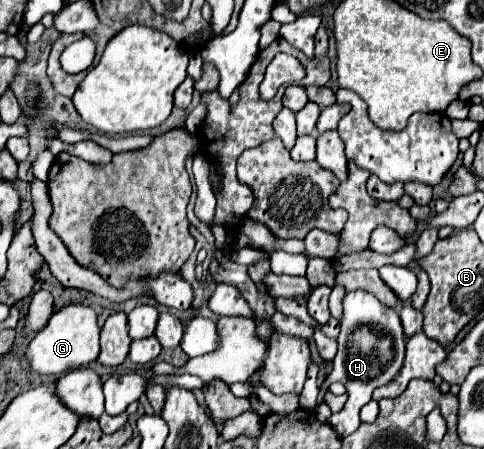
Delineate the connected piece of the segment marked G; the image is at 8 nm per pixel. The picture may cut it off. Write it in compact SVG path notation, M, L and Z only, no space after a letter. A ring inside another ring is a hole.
M70 304L54 312L48 324L32 338L32 342L28 344L26 360L30 364L30 370L38 374L60 376L68 370L88 366L98 358L98 352L100 352L100 326L96 312L90 306Z

